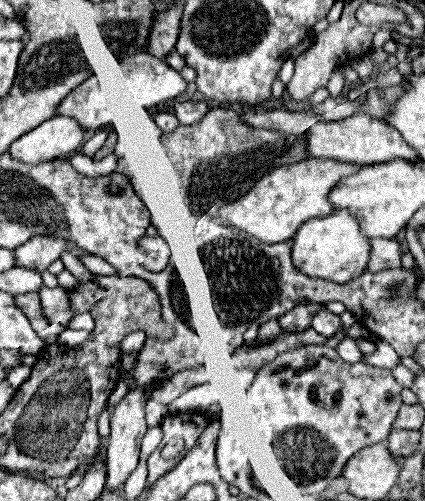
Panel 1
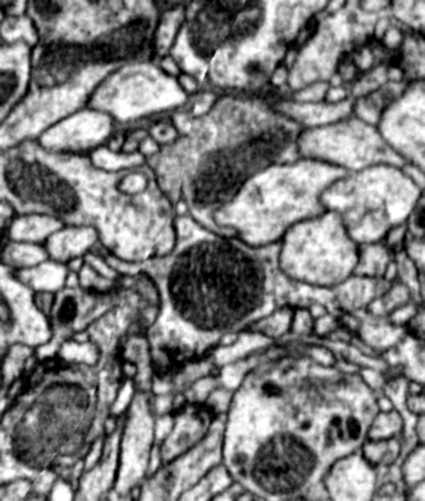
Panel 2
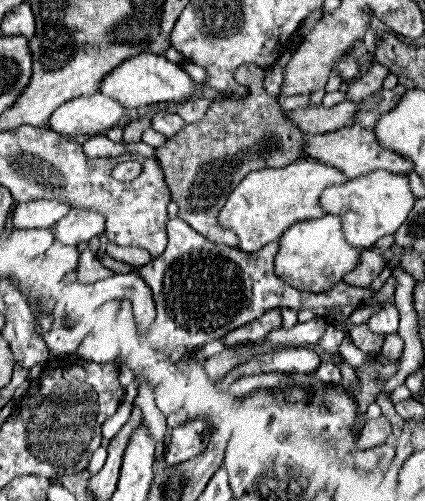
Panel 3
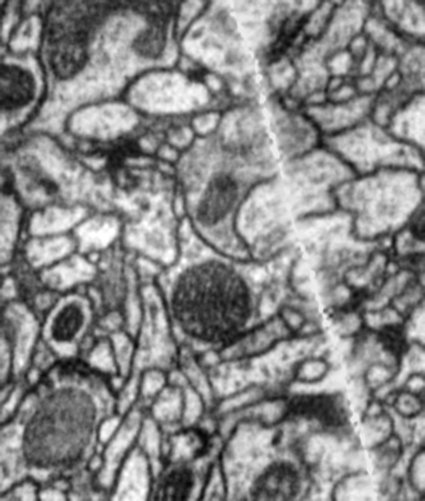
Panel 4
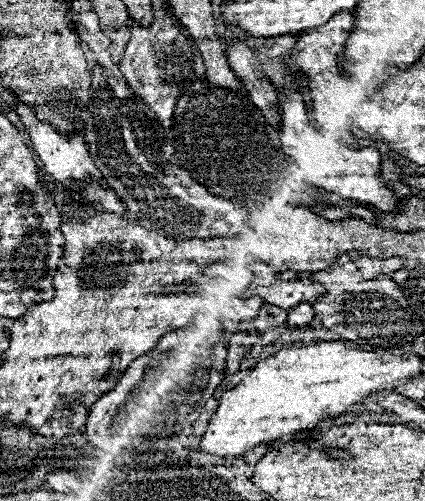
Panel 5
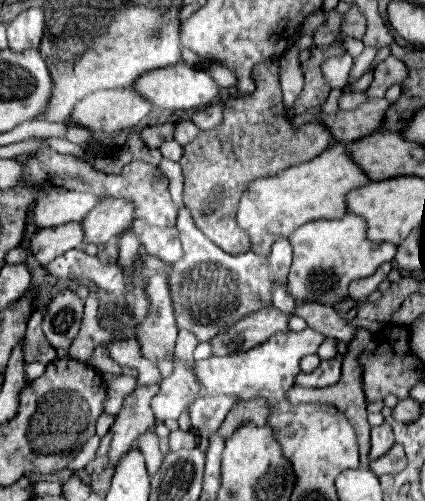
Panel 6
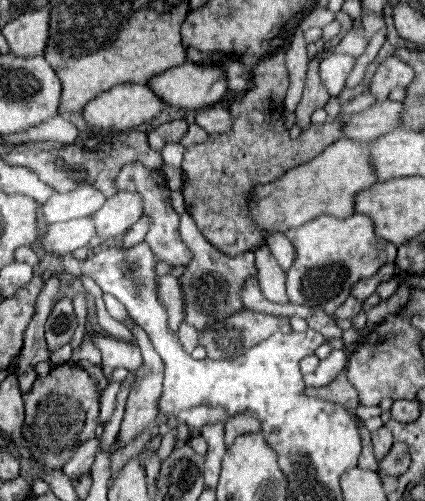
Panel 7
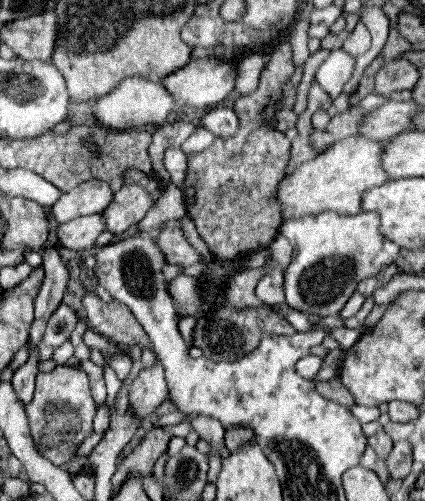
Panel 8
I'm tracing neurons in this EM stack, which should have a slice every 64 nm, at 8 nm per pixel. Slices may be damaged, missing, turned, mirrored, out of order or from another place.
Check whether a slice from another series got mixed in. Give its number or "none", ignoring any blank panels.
5

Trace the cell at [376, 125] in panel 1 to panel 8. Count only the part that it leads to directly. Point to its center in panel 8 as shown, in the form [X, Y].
[417, 153]

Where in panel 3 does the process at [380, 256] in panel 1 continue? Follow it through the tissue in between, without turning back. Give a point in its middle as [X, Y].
[372, 264]

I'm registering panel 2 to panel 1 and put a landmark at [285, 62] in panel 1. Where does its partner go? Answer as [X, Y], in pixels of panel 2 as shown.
[285, 52]

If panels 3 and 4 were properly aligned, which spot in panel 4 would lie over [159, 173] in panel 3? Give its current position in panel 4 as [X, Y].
[166, 183]

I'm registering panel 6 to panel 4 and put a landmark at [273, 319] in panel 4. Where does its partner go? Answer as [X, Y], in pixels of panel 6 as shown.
[271, 312]

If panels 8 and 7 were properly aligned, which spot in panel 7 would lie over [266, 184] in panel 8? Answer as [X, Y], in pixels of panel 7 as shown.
[266, 184]

